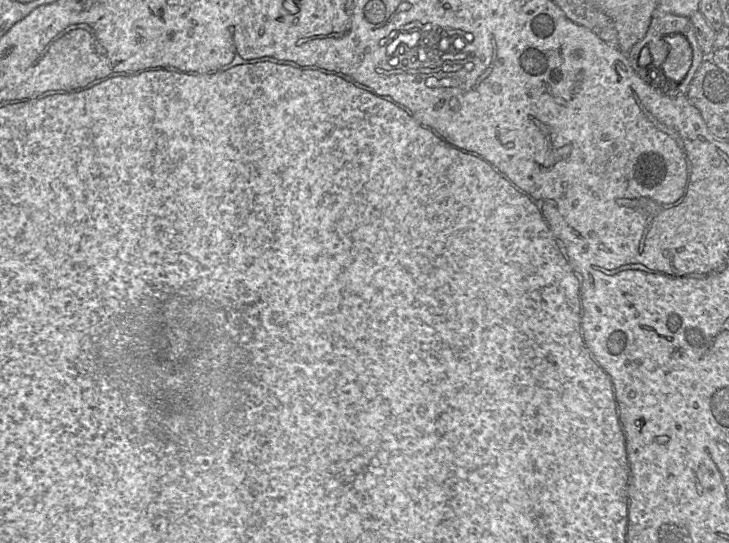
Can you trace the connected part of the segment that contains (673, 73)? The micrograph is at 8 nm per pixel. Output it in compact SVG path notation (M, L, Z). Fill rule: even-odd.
M680 33L668 34L664 40L668 45L668 55L662 65L662 72L670 82L681 82L692 65L692 47Z

